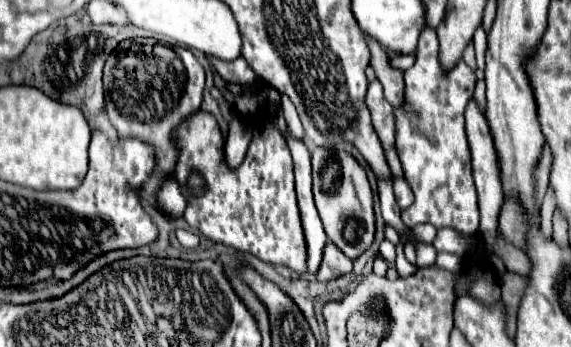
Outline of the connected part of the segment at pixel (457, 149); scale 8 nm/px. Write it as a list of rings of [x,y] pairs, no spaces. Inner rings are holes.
[[[428,28],[416,50],[416,62],[406,70],[406,106],[394,110],[396,114],[396,148],[406,174],[410,188],[414,190],[414,204],[402,210],[402,220],[406,226],[414,228],[416,224],[430,222],[436,228],[450,226],[462,234],[478,232],[478,196],[474,188],[474,172],[470,168],[470,146],[466,144],[466,126],[462,124],[462,112],[474,96],[474,72],[460,60],[452,72],[442,76],[438,64],[438,38]]]

